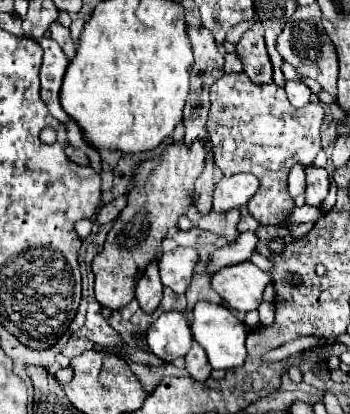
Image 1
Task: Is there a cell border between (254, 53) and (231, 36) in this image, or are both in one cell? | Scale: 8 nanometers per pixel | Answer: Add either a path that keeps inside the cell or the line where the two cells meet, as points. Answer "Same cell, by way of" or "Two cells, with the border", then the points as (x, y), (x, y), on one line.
Two cells, with the border (236, 46), (239, 43), (239, 40), (241, 40), (241, 38), (243, 37), (243, 34), (247, 30), (255, 28)

